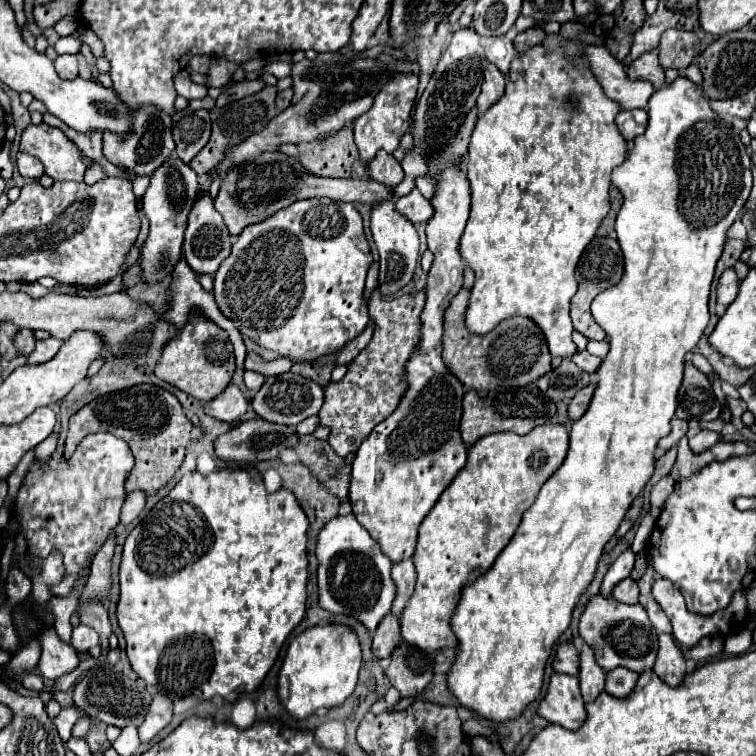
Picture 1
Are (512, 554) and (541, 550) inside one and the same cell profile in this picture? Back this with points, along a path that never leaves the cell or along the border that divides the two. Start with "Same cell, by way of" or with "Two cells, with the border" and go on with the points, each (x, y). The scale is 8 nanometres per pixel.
Same cell, by way of (525, 543)

